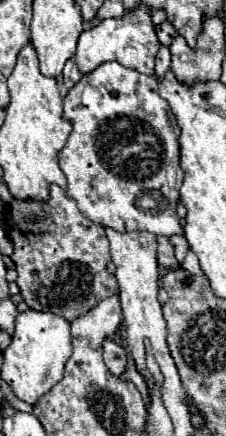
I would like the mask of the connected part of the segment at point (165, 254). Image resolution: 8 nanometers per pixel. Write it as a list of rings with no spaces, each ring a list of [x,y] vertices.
[[[158,236],[158,250],[156,250],[156,258],[160,262],[160,266],[164,266],[166,270],[178,268],[180,264],[176,264],[176,258],[172,256],[172,244],[168,242],[168,236]]]

